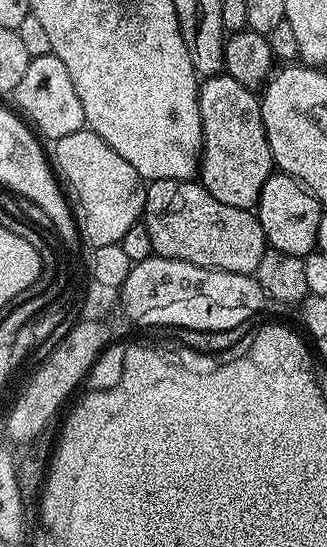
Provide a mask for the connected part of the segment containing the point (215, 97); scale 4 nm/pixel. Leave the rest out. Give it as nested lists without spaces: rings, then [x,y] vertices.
[[[224,74],[202,79],[199,87],[201,90],[199,118],[203,126],[199,182],[208,190],[211,198],[215,198],[227,206],[252,209],[263,190],[263,182],[267,182],[267,178],[275,171],[271,146],[267,142],[267,130],[263,126],[258,93],[252,88],[235,82],[235,78]]]

